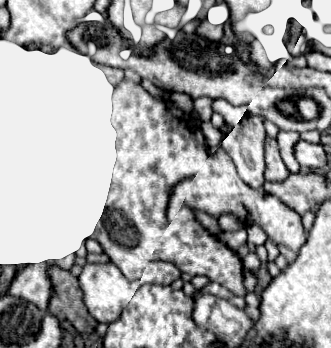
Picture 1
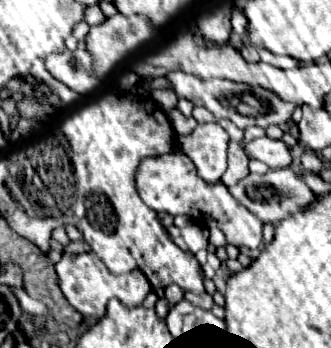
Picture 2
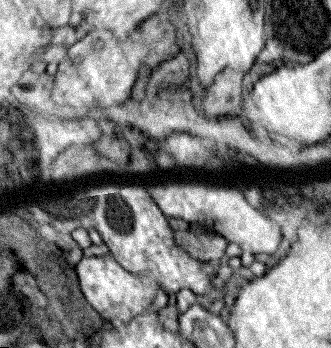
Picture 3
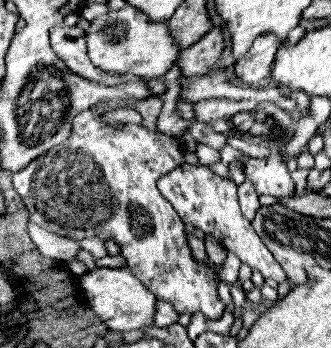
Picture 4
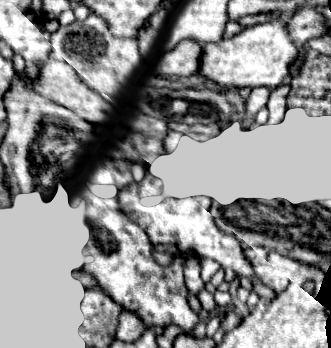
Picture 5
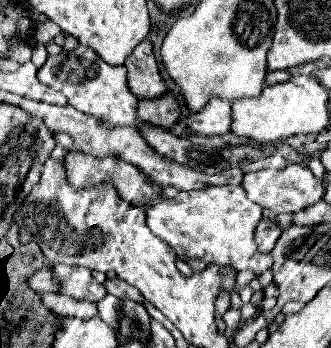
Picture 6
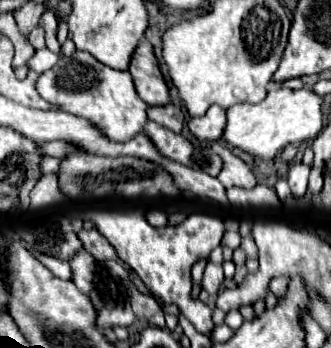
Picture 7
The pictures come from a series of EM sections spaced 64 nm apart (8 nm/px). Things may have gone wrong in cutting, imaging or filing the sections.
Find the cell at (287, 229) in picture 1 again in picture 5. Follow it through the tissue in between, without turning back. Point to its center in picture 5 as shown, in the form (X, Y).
(173, 207)

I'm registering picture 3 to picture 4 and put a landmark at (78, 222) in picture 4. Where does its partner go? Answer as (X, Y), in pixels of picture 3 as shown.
(66, 212)

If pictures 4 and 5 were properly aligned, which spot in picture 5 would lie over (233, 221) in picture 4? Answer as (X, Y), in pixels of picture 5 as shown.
(209, 232)

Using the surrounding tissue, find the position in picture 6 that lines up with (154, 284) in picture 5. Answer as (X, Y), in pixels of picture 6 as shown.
(187, 301)

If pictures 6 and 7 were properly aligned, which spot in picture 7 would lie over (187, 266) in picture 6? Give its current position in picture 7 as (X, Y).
(166, 218)

